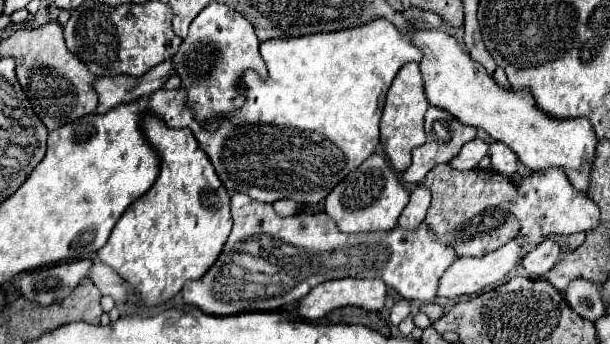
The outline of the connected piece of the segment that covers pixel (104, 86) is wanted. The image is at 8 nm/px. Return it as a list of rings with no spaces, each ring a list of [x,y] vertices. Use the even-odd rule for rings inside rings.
[[[163,61],[147,71],[143,77],[133,75],[117,75],[117,77],[101,77],[95,81],[95,91],[99,95],[97,113],[105,113],[121,103],[131,103],[137,97],[149,95],[163,87],[163,83],[173,75],[171,61]]]

